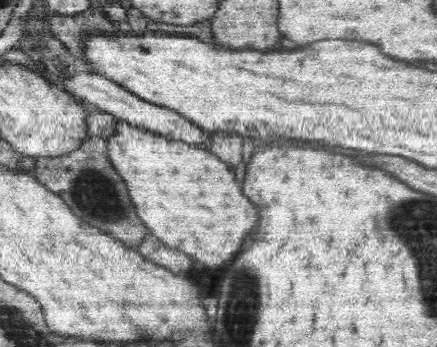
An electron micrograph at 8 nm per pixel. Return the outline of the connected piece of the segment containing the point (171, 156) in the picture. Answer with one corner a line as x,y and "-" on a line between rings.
118,119
116,122
115,134
105,140
108,155
128,186
129,197
141,221
165,246
189,255
197,265
214,270
223,268
225,262
239,254
243,240
259,224
259,210
247,196
243,196
233,170
215,154
207,152
208,147
201,148
177,139
168,139

